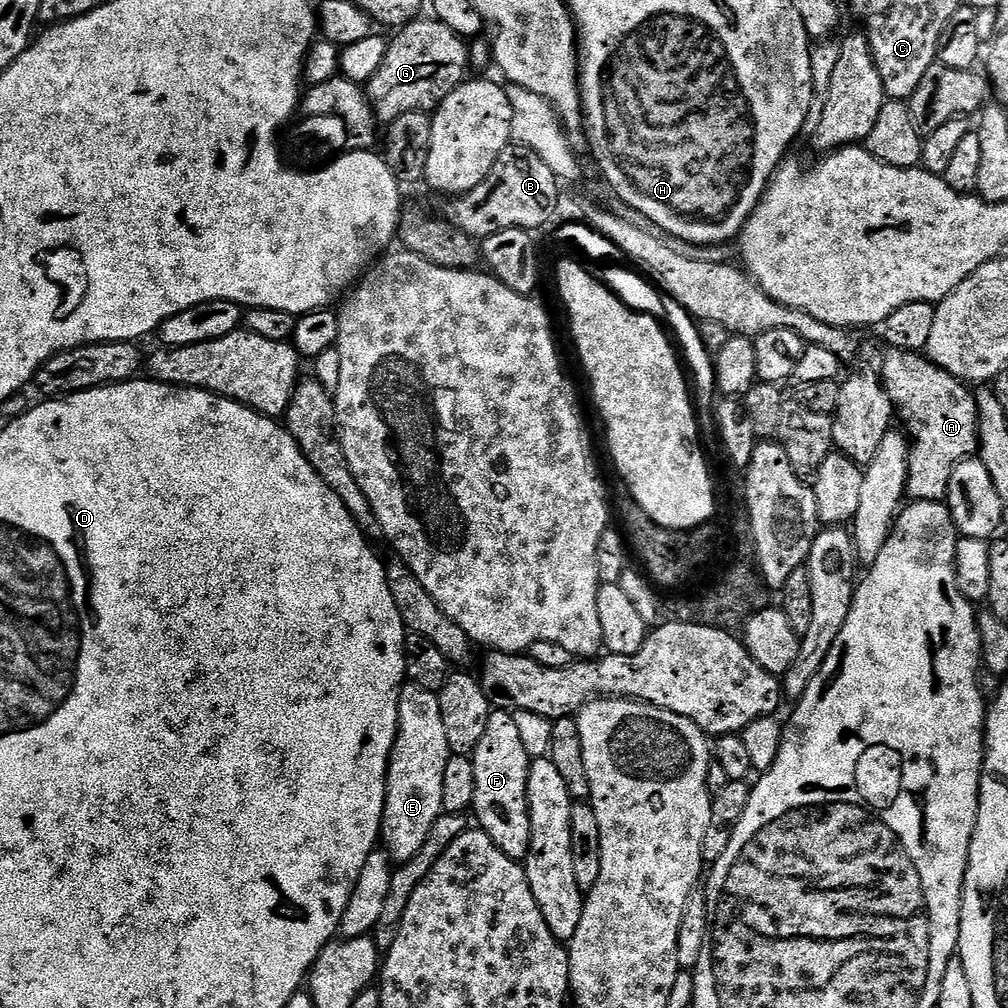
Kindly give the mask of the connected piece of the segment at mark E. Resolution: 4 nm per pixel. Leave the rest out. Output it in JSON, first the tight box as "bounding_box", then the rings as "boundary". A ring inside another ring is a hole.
{"bounding_box":[380,683,452,865],"boundary":[[[405,683],[400,689],[398,718],[400,729],[396,732],[392,756],[388,760],[388,785],[380,839],[393,861],[402,865],[422,850],[422,842],[430,838],[430,826],[434,826],[444,812],[442,778],[452,751],[450,742],[446,742],[446,726],[442,722],[442,706],[437,693],[422,690],[422,686],[417,684]]]}

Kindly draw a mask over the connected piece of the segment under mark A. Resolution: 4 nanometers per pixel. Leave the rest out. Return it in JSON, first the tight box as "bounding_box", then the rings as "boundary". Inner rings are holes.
{"bounding_box":[878,348,978,502],"boundary":[[[897,348],[885,353],[884,365],[879,365],[878,371],[895,415],[899,423],[900,420],[904,423],[902,431],[908,440],[907,499],[912,502],[943,501],[948,495],[954,466],[975,457],[978,452],[973,389],[965,381],[957,380],[937,367],[927,355]]]}

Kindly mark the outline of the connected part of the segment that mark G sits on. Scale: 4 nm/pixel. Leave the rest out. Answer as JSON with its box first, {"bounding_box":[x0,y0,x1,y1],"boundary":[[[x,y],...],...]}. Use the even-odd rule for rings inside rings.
{"bounding_box":[368,18,470,125],"boundary":[[[435,18],[424,19],[412,20],[388,40],[386,58],[382,58],[378,74],[368,80],[368,101],[381,125],[392,124],[402,114],[435,113],[440,103],[469,75],[470,48],[465,37],[454,34],[454,30],[442,26]]]}

